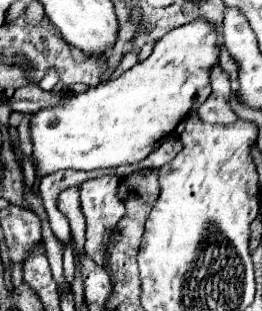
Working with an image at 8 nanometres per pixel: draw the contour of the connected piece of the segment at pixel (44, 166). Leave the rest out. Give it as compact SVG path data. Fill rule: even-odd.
M200 16L162 36L154 46L154 52L122 76L100 82L98 86L92 86L86 94L74 94L60 106L40 110L30 122L30 134L34 144L32 158L38 162L38 172L46 176L60 168L96 170L142 162L166 140L178 138L184 132L188 116L210 96L210 72L218 64L218 60L220 42L216 26L208 22L208 18Z

